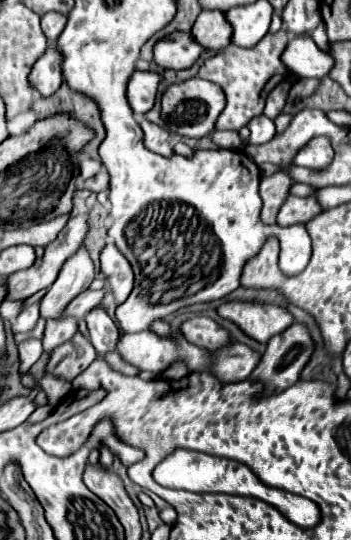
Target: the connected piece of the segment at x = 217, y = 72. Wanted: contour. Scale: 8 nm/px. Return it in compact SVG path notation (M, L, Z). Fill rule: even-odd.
M281 29L275 35L265 35L259 41L259 45L255 45L251 49L241 49L241 47L235 47L231 43L229 47L221 49L215 57L207 59L201 65L199 77L217 83L227 97L227 107L223 109L223 113L215 125L217 129L239 131L253 117L263 113L265 97L269 95L269 91L289 75L287 67L281 63L281 53L285 47L287 47L287 31Z

